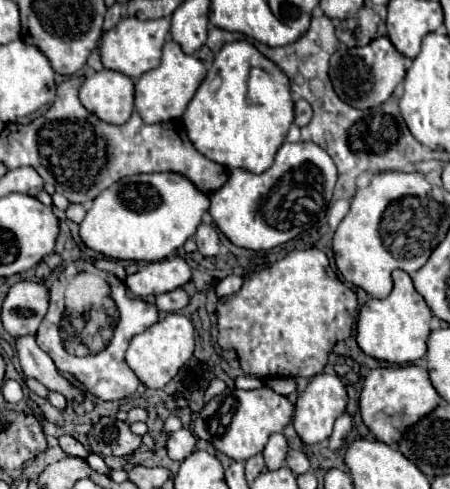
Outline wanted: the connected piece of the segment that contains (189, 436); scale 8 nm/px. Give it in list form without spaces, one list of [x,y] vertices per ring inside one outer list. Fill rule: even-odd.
[[[189,429],[173,431],[167,437],[167,453],[175,461],[183,461],[185,457],[189,457],[193,453],[195,443],[197,443],[197,439],[195,439],[195,435]]]

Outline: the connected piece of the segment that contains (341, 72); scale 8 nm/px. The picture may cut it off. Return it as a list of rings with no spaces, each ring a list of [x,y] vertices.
[[[379,37],[371,41],[365,47],[345,47],[341,45],[331,55],[331,69],[329,69],[331,83],[335,87],[335,93],[357,109],[371,109],[381,103],[385,103],[395,87],[405,77],[405,57],[393,47],[393,43],[387,37]]]

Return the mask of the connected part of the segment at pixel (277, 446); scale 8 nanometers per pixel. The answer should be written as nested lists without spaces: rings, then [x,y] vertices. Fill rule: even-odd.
[[[273,433],[263,449],[263,457],[265,457],[265,465],[269,471],[279,469],[285,463],[287,457],[287,441],[281,433]]]

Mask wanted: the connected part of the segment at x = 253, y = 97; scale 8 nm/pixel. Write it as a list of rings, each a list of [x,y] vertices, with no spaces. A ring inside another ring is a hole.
[[[235,41],[221,47],[215,61],[189,101],[183,123],[193,147],[227,169],[263,173],[271,167],[277,149],[293,123],[289,79],[251,43]]]

